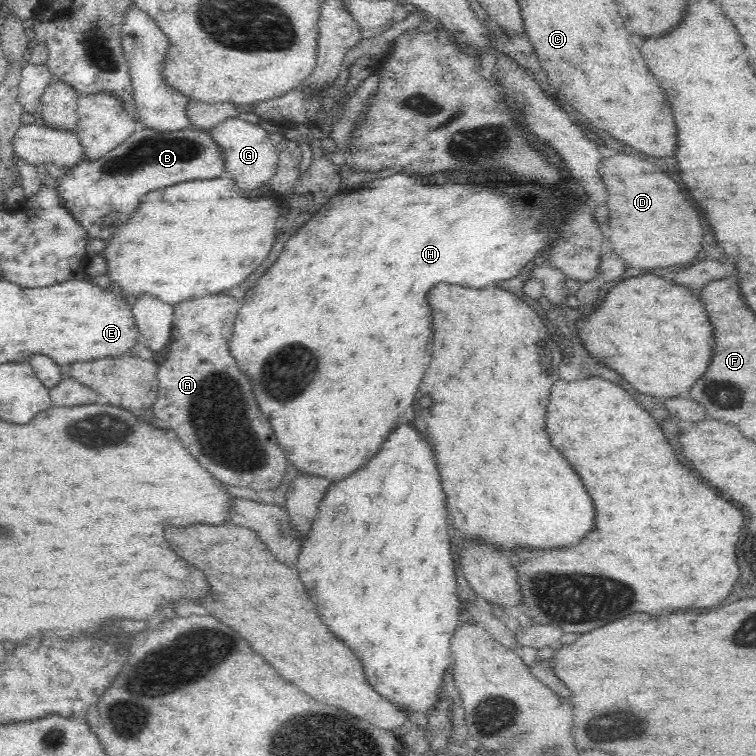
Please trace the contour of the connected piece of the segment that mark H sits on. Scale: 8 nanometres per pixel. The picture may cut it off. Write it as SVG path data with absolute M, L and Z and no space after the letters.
M432 176L430 180L448 180L444 184L416 184L410 188L362 188L360 192L352 194L334 195L328 204L324 204L290 242L286 242L286 248L282 250L282 256L278 262L256 282L256 286L244 296L242 310L238 312L238 318L234 320L234 331L230 338L230 353L234 355L236 363L242 372L248 374L254 386L254 394L258 400L260 410L268 417L275 440L284 451L288 464L292 464L308 475L328 478L330 482L342 480L354 470L358 470L362 464L366 464L378 450L380 444L386 440L386 436L392 430L392 424L398 426L404 422L406 408L414 402L414 396L420 388L422 376L430 364L432 356L432 308L428 304L428 292L438 282L450 282L470 288L486 288L490 282L500 282L518 276L528 264L532 264L552 241L552 232L548 230L548 212L550 204L548 200L540 202L540 220L528 220L532 218L532 212L538 208L536 204L516 204L520 196L508 196L508 192L502 192L498 188L476 188L468 182L460 180L458 176Z

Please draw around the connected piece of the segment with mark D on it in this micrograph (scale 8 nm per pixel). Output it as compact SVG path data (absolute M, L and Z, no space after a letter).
M624 154L610 156L602 160L600 174L608 186L610 198L609 242L616 255L626 266L646 270L646 268L668 268L676 264L686 264L696 258L702 248L704 228L698 210L688 202L684 190L664 172L628 176L620 170L620 158Z

